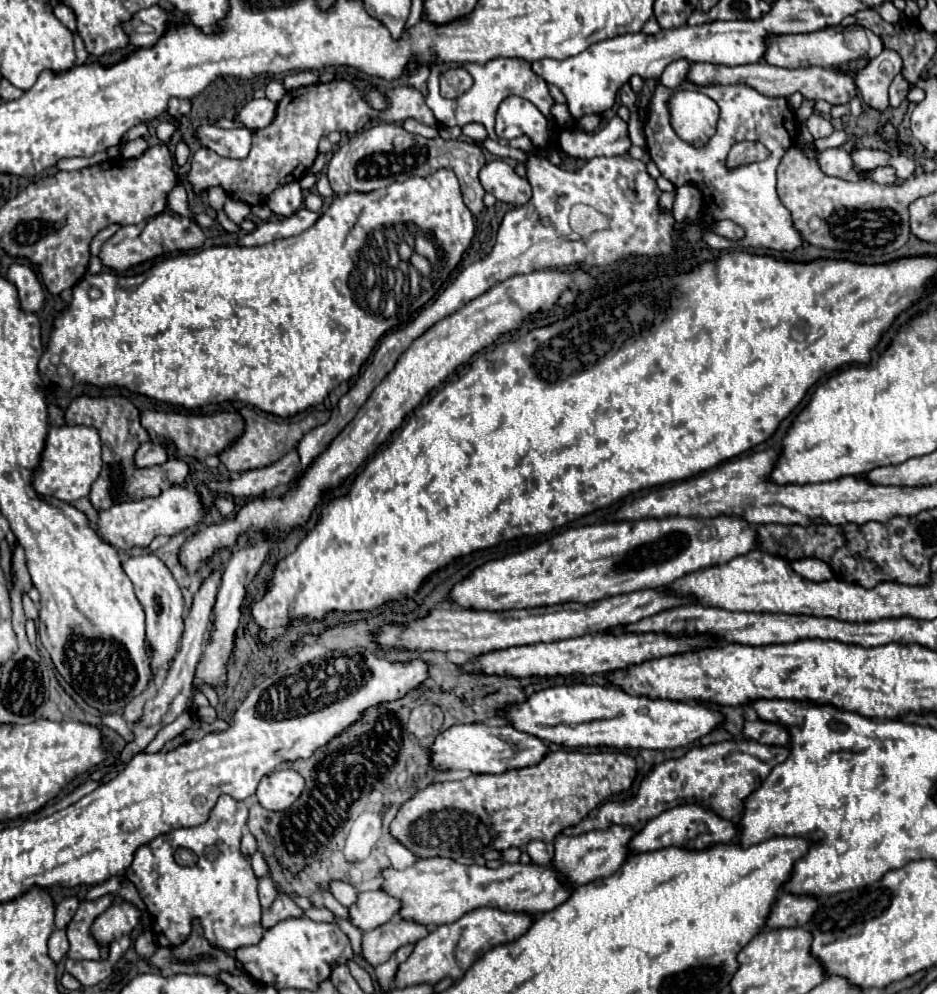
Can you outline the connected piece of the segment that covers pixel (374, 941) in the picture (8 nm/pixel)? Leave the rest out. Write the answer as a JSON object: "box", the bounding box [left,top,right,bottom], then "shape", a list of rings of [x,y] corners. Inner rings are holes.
{"box":[362,917,428,967],"shape":[[[392,917],[388,923],[362,933],[362,957],[366,963],[376,967],[380,963],[386,963],[386,959],[390,959],[398,947],[416,943],[422,939],[422,935],[428,935],[428,929],[424,925],[404,921],[402,917]]]}

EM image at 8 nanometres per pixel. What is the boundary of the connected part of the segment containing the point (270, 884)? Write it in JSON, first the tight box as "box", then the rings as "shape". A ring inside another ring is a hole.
{"box":[258,879,278,909],"shape":[[[262,879],[262,881],[258,883],[258,895],[260,895],[262,907],[268,909],[268,907],[272,905],[272,901],[276,899],[276,895],[278,895],[278,891],[276,891],[276,887],[274,887],[274,881],[272,881],[272,879]]]}

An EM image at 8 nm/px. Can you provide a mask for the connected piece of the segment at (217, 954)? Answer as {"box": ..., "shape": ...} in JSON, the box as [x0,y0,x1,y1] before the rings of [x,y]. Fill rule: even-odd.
{"box":[148,919,246,977],"shape":[[[198,919],[192,921],[192,933],[190,937],[180,943],[180,945],[168,945],[168,947],[158,947],[156,953],[148,959],[148,965],[150,967],[156,967],[160,969],[160,973],[164,975],[174,975],[174,973],[188,973],[188,975],[210,975],[210,977],[218,977],[220,973],[230,973],[230,975],[240,975],[240,973],[246,973],[244,971],[244,965],[232,957],[230,953],[210,945],[206,941],[206,937],[202,935],[202,925]]]}

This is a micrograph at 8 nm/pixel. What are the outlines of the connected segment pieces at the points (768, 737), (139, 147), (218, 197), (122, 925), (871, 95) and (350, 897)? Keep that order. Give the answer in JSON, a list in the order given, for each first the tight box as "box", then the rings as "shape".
[{"box":[742,721,790,747],"shape":[[[748,721],[744,725],[744,731],[742,731],[744,739],[750,739],[750,741],[756,741],[756,743],[762,743],[762,745],[778,745],[778,747],[786,747],[790,737],[788,737],[788,731],[780,725],[772,725],[772,723],[766,723],[766,721]]]},{"box":[122,139,146,159],"shape":[[[138,139],[138,141],[132,141],[132,143],[126,143],[126,147],[122,149],[122,157],[126,157],[126,159],[134,159],[134,157],[138,157],[138,155],[142,155],[142,151],[146,151],[146,141],[142,141],[142,139]]]},{"box":[208,187,228,211],"shape":[[[212,187],[212,189],[208,191],[208,205],[210,205],[214,211],[220,211],[220,209],[224,207],[226,199],[228,199],[228,195],[226,195],[226,191],[222,191],[222,187]]]},{"box":[90,903,140,959],"shape":[[[118,903],[108,907],[102,915],[94,919],[90,925],[90,935],[96,939],[100,947],[100,959],[108,959],[108,943],[118,941],[122,935],[128,935],[138,925],[140,911],[130,903]]]},{"box":[846,51,902,109],"shape":[[[882,51],[878,57],[868,59],[866,67],[858,71],[846,71],[850,77],[854,77],[862,99],[872,101],[870,105],[874,109],[886,109],[888,107],[888,87],[892,79],[902,71],[902,59],[894,51]]]},{"box":[330,881,354,907],"shape":[[[330,881],[330,893],[344,905],[344,907],[350,907],[350,903],[354,903],[354,887],[344,883],[344,881]]]}]

